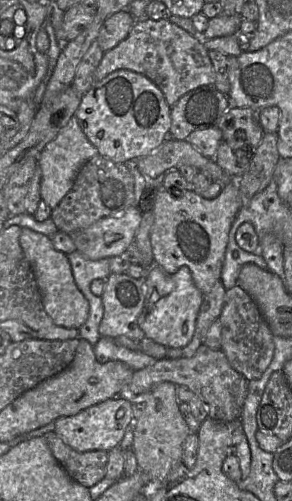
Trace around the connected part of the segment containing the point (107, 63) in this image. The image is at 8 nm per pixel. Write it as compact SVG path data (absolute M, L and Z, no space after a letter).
M144 17L136 20L127 37L104 52L94 73L95 80L99 81L120 69L140 73L150 79L162 91L170 107L189 91L215 82L213 65L201 36L188 33L168 19Z

